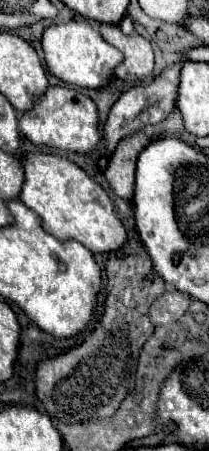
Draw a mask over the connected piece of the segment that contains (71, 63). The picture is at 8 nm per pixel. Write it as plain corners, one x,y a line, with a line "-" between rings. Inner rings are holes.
70,19
66,23
52,23
42,33
42,49
46,57
48,71
60,81
84,89
100,89
112,77
116,65
122,61
122,53
108,45
98,29
88,25
86,19

